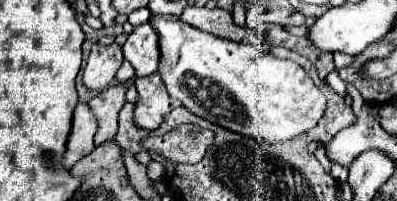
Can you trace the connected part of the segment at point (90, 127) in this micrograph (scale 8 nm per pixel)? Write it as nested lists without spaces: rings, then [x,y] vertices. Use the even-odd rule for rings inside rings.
[[[81,102],[73,114],[73,130],[65,152],[67,166],[73,166],[77,160],[87,156],[95,148],[95,134],[97,134],[97,118],[91,112],[89,104]]]

